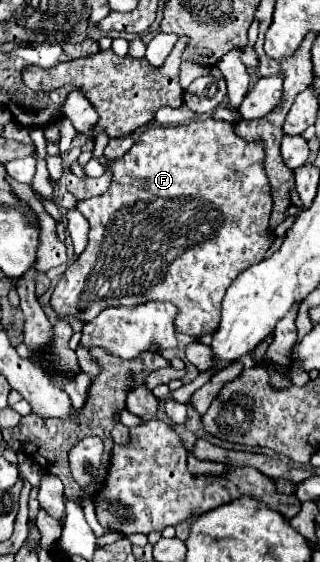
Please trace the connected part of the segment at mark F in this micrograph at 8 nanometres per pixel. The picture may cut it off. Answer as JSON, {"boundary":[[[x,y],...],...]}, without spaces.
{"boundary":[[[203,119],[203,121],[193,121],[189,125],[179,125],[179,127],[147,127],[141,133],[139,141],[131,147],[131,151],[127,151],[121,159],[117,159],[111,165],[113,181],[111,181],[109,191],[99,197],[79,201],[79,205],[77,205],[77,209],[89,219],[91,231],[89,231],[89,243],[87,243],[85,251],[69,265],[69,269],[63,273],[63,277],[55,285],[51,305],[53,305],[55,313],[59,315],[59,319],[67,317],[67,319],[91,321],[105,307],[117,307],[117,305],[135,307],[135,305],[141,305],[147,301],[171,301],[177,307],[175,329],[179,333],[197,337],[197,335],[215,331],[221,321],[221,301],[225,297],[225,291],[229,289],[229,285],[235,281],[235,277],[243,269],[247,269],[255,263],[261,263],[265,259],[269,245],[271,245],[271,239],[267,237],[267,229],[269,229],[269,215],[273,211],[273,197],[271,197],[269,177],[263,171],[263,161],[265,161],[263,143],[259,143],[259,141],[249,143],[249,141],[237,137],[233,133],[229,121]]]}

